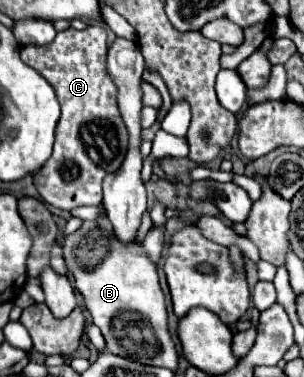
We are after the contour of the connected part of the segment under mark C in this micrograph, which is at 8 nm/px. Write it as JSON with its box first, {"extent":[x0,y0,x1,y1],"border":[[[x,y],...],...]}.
{"extent":[20,23,128,211],"border":[[[98,23],[88,25],[82,31],[76,31],[72,27],[60,31],[48,47],[20,49],[22,61],[44,75],[44,79],[54,87],[58,103],[62,107],[62,117],[56,125],[54,151],[34,175],[34,185],[46,203],[64,211],[72,211],[82,205],[102,205],[102,179],[118,171],[128,151],[128,131],[118,111],[118,87],[114,87],[114,81],[110,79],[110,75],[106,75],[106,51],[106,31]]]}

